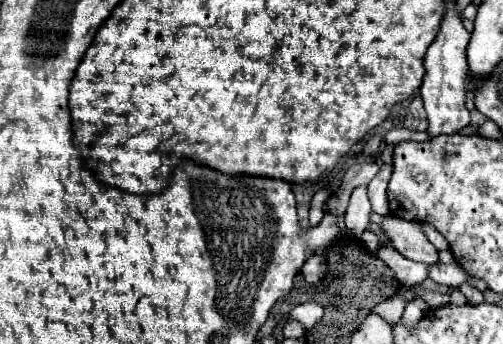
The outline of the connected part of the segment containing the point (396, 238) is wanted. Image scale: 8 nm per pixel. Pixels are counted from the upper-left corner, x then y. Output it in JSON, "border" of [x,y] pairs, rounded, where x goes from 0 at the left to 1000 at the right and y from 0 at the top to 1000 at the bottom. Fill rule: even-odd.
{"border":[[[761,628],[761,640],[753,645],[753,674],[809,756],[841,762],[841,767],[873,762],[873,733],[865,727],[865,715],[841,680],[837,651],[797,640],[797,634],[781,634],[781,628]]]}

